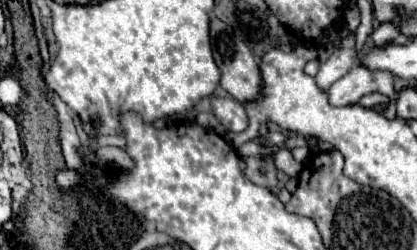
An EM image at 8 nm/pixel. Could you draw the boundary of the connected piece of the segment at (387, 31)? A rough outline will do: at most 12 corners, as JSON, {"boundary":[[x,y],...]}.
{"boundary":[[380,25],[374,29],[374,45],[386,45],[398,35],[396,27]]}

